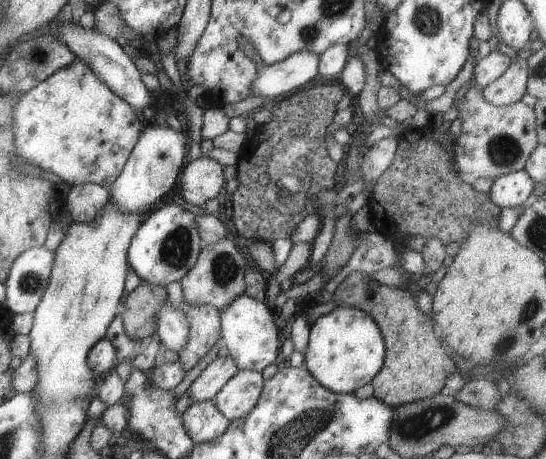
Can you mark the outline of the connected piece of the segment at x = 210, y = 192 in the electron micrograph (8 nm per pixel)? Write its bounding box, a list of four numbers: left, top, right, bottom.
[180,155,224,208]

